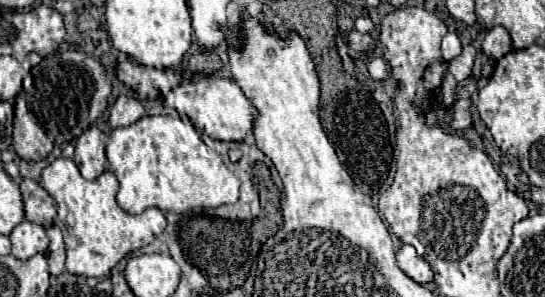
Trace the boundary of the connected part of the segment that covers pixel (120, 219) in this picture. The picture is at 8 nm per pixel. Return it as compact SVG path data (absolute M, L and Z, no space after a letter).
M55 159L43 169L41 185L57 201L55 225L63 231L67 247L67 271L85 277L107 275L125 255L149 245L167 225L165 215L157 207L149 207L139 215L125 213L117 201L117 179L111 171L101 173L97 179L87 181L79 173L73 159Z

